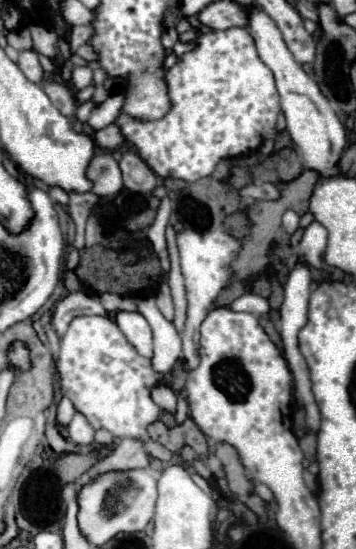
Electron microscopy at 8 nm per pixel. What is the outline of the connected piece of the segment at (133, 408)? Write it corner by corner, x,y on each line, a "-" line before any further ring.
78,316
68,326
66,334
60,340
60,354
56,360
58,376
60,376
60,388
66,398
72,400
74,408
86,416
90,426
94,430
108,430
114,438
136,438
136,440
148,440
148,426
156,420
160,420
160,414
164,412
150,396
152,388
158,384
164,384
166,378
160,372
154,372
148,358
140,356
136,348
126,340
126,336
120,332
118,324
112,318
102,316

